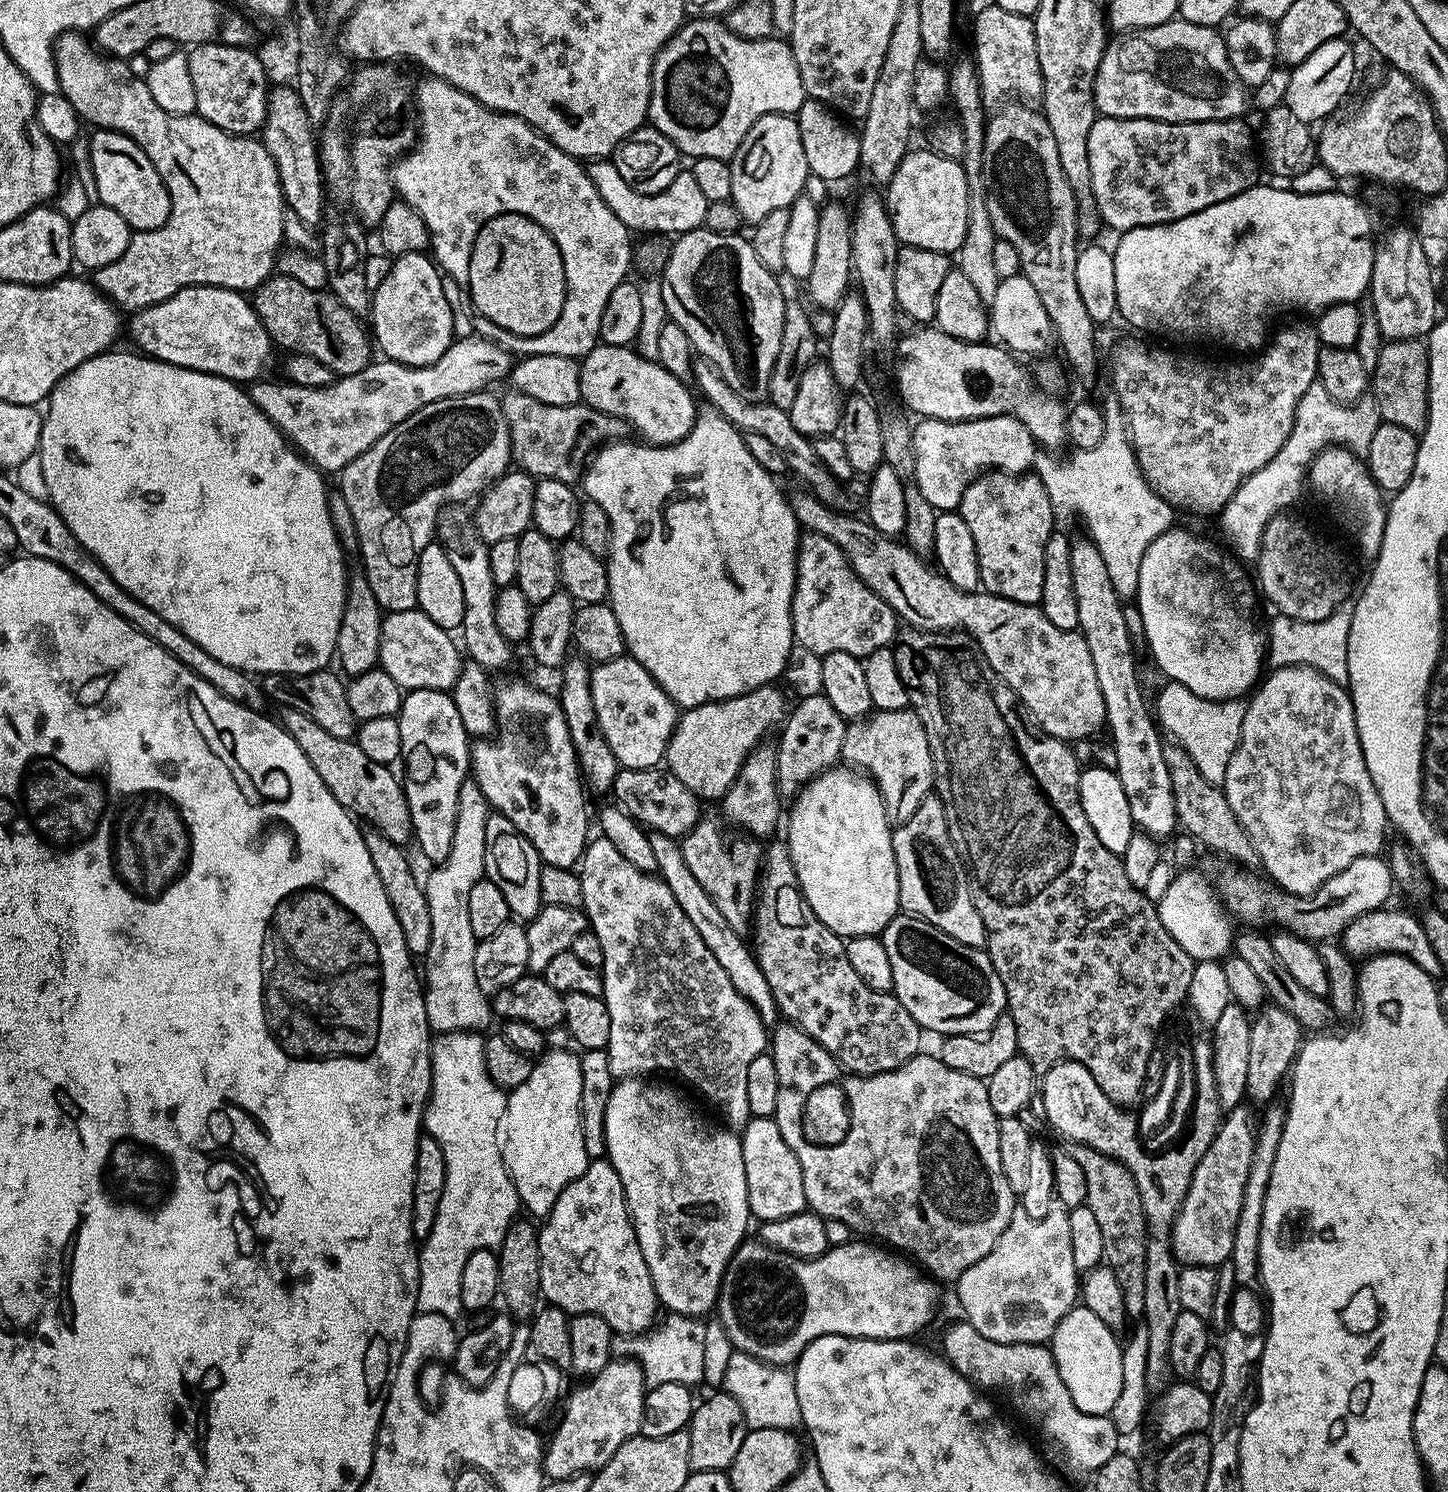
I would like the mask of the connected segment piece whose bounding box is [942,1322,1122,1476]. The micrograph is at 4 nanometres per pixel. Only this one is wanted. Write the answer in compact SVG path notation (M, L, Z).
M959 1322L960 1324L952 1324L944 1332L944 1352L943 1357L956 1369L957 1372L961 1372L962 1375L968 1379L971 1384L975 1384L977 1389L988 1390L984 1388L1008 1388L1008 1392L1012 1395L1012 1400L1033 1420L1036 1424L1041 1424L1044 1427L1044 1432L1053 1440L1054 1443L1060 1447L1060 1452L1064 1455L1064 1468L1072 1476L1084 1476L1087 1474L1095 1474L1102 1466L1106 1466L1106 1462L1110 1462L1112 1456L1117 1455L1121 1451L1120 1442L1122 1442L1122 1435L1115 1428L1115 1422L1113 1422L1111 1415L1095 1416L1094 1414L1084 1414L1074 1404L1073 1398L1070 1396L1070 1391L1062 1382L1062 1378L1059 1377L1059 1372L1055 1366L1055 1359L1052 1357L1051 1347L1043 1344L1003 1344L1002 1342L994 1342L990 1338L982 1338L982 1334L978 1334L978 1330L974 1330L974 1326L970 1326L967 1322Z

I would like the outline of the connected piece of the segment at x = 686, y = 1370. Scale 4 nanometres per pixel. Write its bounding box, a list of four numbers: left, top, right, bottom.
[611,1313,706,1389]

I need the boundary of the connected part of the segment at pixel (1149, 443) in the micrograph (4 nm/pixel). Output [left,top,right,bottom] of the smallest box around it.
[1112,324,1322,513]

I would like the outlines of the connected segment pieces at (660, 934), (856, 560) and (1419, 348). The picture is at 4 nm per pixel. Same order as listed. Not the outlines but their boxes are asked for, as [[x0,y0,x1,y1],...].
[[578,838,770,1130],[790,490,1106,742],[1370,339,1428,434]]

